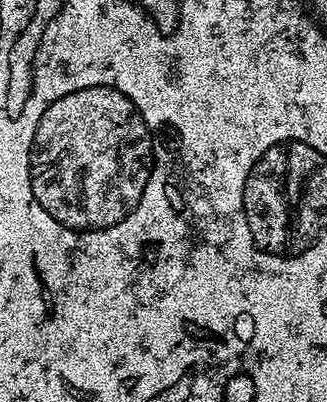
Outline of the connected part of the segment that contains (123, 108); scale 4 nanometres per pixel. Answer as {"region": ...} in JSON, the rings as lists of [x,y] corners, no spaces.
{"region":[[[90,86],[82,90],[74,90],[58,102],[50,102],[38,118],[38,130],[34,130],[34,140],[28,140],[30,154],[24,169],[28,172],[28,192],[32,192],[32,204],[56,224],[56,228],[64,228],[64,232],[72,232],[72,236],[96,236],[96,232],[112,232],[112,228],[120,228],[120,224],[128,224],[136,212],[140,212],[140,204],[144,204],[144,196],[148,196],[148,184],[152,184],[152,176],[156,176],[156,164],[160,164],[160,152],[156,152],[156,128],[148,124],[148,116],[144,116],[144,108],[134,103],[122,90],[114,90],[114,86]]]}

